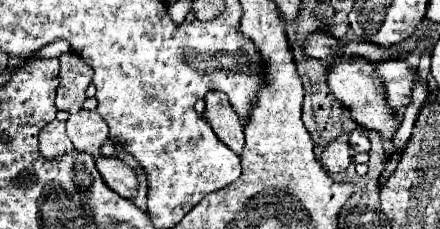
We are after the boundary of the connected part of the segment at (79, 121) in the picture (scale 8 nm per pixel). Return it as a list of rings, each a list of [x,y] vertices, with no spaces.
[[[80,110],[78,114],[70,116],[66,120],[66,130],[74,148],[80,152],[90,152],[92,156],[98,156],[100,146],[108,138],[108,124],[96,110]]]

